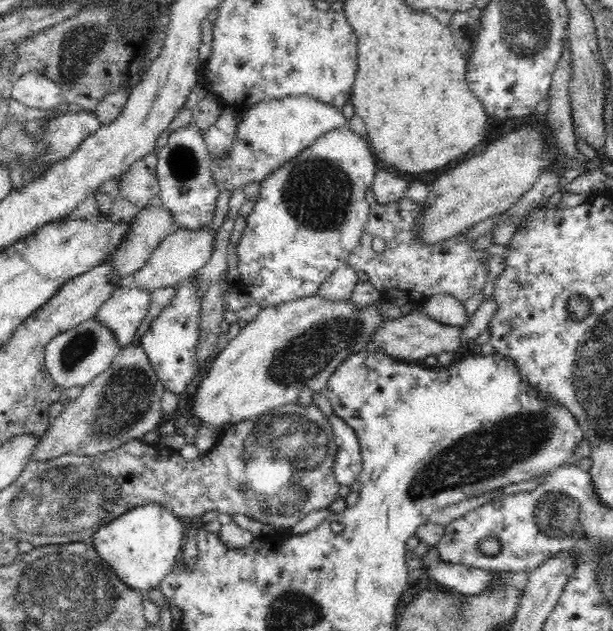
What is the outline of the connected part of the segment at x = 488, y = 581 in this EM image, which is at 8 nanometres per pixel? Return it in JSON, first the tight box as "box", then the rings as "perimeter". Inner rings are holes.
{"box":[427,561,494,595],"perimeter":[[[440,561],[438,567],[427,570],[428,578],[434,579],[457,590],[463,595],[480,595],[494,587],[494,572],[482,569],[472,569],[460,564],[446,564]]]}

